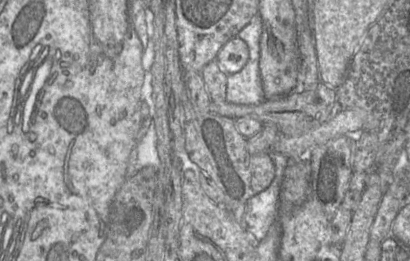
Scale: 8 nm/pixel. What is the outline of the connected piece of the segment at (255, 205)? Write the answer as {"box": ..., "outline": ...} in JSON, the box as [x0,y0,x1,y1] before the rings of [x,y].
{"box":[245,151,291,243],"outline":[[[267,151],[275,164],[275,178],[270,186],[247,200],[245,205],[246,231],[255,243],[264,239],[270,227],[277,221],[281,184],[291,162],[285,155]]]}

